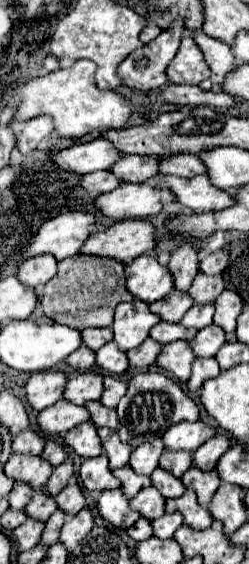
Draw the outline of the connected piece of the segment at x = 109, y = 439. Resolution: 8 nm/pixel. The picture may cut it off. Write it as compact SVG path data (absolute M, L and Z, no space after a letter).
M107 427L99 429L99 439L101 439L101 445L103 445L103 451L109 459L109 467L111 471L113 469L119 469L119 467L125 467L129 463L129 455L131 455L131 447L121 443L119 441L119 435L117 431L111 431Z

